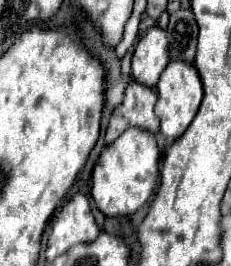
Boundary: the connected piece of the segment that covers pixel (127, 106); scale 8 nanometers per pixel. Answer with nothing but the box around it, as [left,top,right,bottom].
[106,80,160,144]

